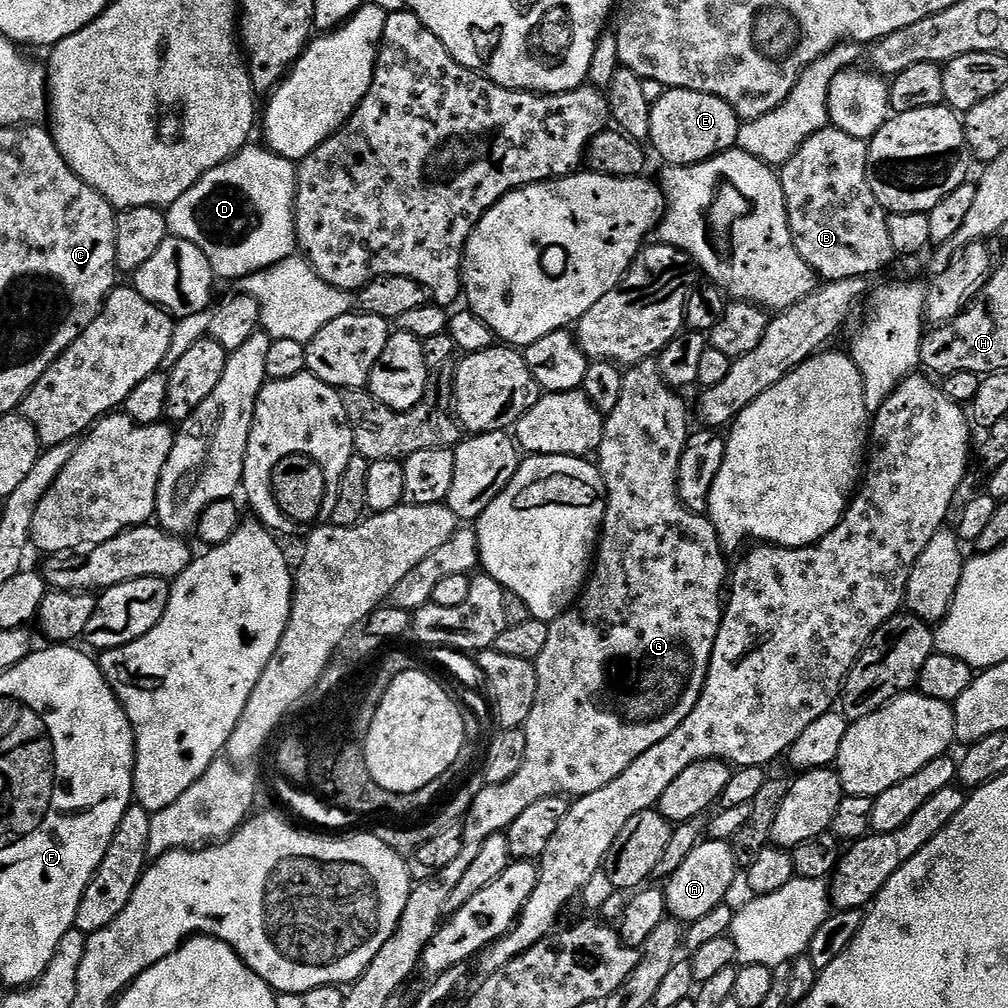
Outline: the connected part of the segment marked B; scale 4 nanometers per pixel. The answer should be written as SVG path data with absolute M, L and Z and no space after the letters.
M831 126L818 130L818 134L814 134L810 138L806 138L806 142L802 142L800 149L794 154L794 158L790 158L779 169L780 181L782 182L782 190L786 198L788 217L790 218L790 228L792 230L792 240L796 243L796 249L805 262L813 270L816 271L817 277L821 281L829 280L849 280L850 278L873 278L879 274L883 268L888 268L892 263L898 260L896 251L894 250L894 242L890 242L890 226L888 225L889 213L878 202L878 198L874 198L874 194L870 190L870 182L868 181L868 141L859 140L850 134L846 134L842 130Z

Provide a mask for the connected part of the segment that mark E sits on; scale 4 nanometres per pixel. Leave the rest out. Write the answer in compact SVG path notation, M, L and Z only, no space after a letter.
M669 88L651 101L650 134L648 140L665 165L700 164L720 152L736 147L740 133L740 115L722 98L698 90Z

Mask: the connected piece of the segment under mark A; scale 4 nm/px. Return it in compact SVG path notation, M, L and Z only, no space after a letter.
M707 838L701 840L682 866L665 883L667 913L682 924L691 924L704 918L729 899L728 891L736 880L736 874L738 867L729 841Z

